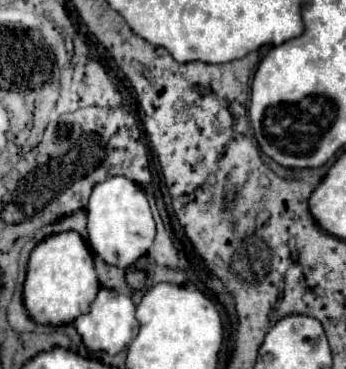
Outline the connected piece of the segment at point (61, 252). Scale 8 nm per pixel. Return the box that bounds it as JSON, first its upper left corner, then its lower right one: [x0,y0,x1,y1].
[23,232,99,324]

